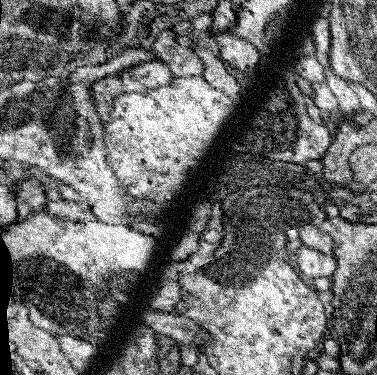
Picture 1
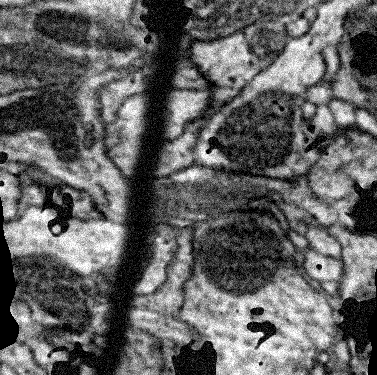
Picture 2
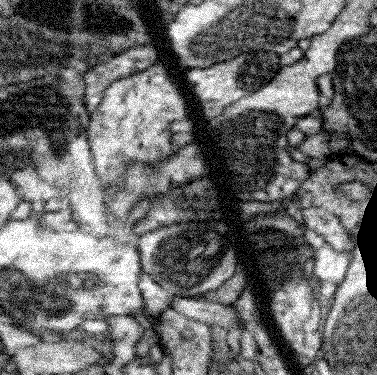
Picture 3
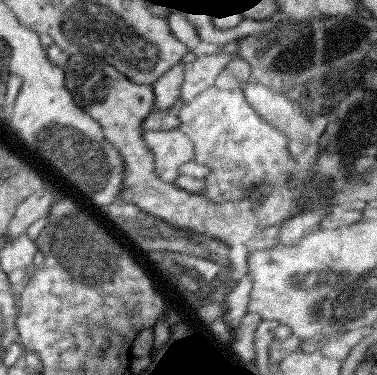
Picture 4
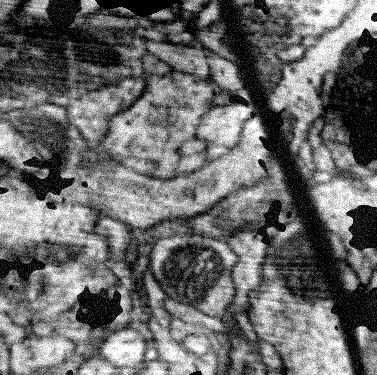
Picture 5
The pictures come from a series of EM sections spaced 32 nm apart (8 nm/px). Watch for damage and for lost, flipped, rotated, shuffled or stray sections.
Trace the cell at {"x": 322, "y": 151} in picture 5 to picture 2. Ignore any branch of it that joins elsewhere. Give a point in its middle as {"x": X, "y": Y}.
{"x": 322, "y": 121}

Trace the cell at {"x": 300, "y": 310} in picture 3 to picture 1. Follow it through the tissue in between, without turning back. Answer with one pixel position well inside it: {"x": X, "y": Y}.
{"x": 244, "y": 291}

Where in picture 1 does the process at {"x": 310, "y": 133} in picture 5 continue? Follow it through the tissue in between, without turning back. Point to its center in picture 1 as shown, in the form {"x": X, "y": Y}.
{"x": 310, "y": 69}

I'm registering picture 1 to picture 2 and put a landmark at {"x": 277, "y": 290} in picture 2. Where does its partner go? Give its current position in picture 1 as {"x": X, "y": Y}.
{"x": 271, "y": 285}

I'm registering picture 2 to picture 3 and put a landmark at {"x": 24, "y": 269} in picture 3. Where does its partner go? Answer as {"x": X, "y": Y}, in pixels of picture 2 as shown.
{"x": 60, "y": 260}

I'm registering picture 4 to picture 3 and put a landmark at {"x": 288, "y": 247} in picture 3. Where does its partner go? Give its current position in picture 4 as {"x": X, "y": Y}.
{"x": 61, "y": 231}

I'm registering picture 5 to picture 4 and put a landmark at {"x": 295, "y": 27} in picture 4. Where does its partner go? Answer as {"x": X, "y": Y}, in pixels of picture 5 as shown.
{"x": 93, "y": 24}

